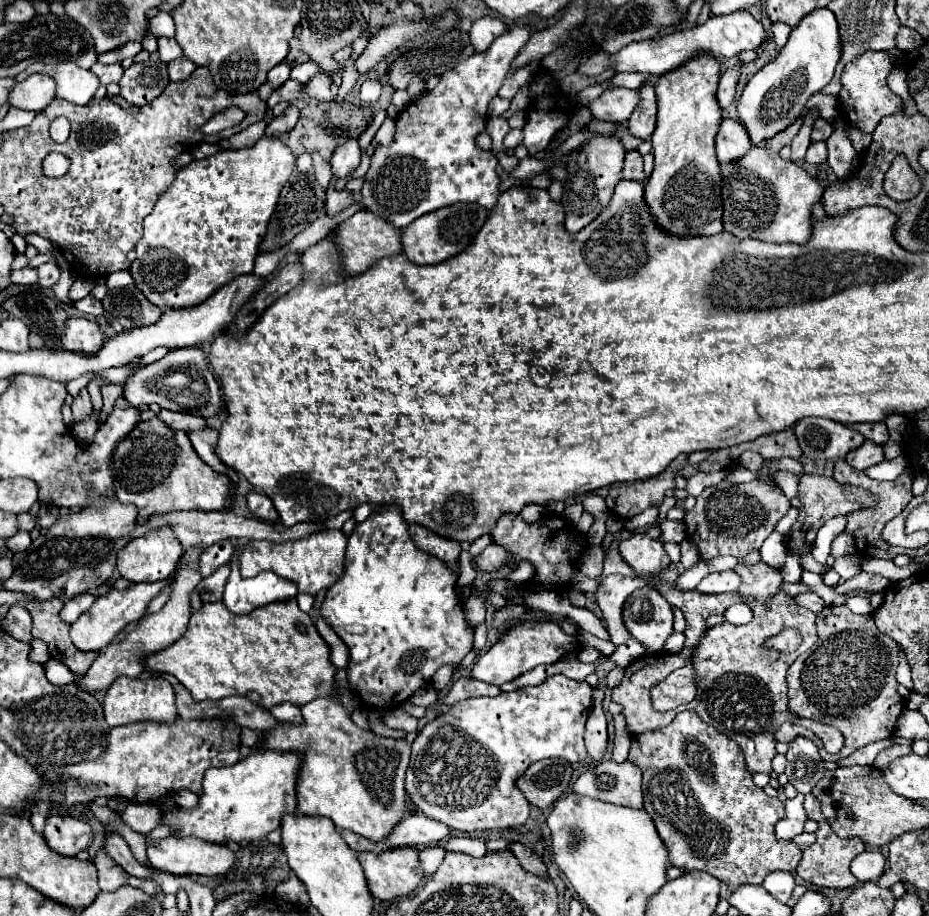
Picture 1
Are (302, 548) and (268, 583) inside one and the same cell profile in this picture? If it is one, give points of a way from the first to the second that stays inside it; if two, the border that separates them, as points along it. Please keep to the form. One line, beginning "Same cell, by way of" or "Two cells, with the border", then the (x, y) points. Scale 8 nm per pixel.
Two cells, with the border (240, 557), (240, 572), (244, 578), (256, 577), (259, 573), (262, 572), (273, 572), (282, 580), (291, 581), (292, 584), (295, 584), (298, 593)

